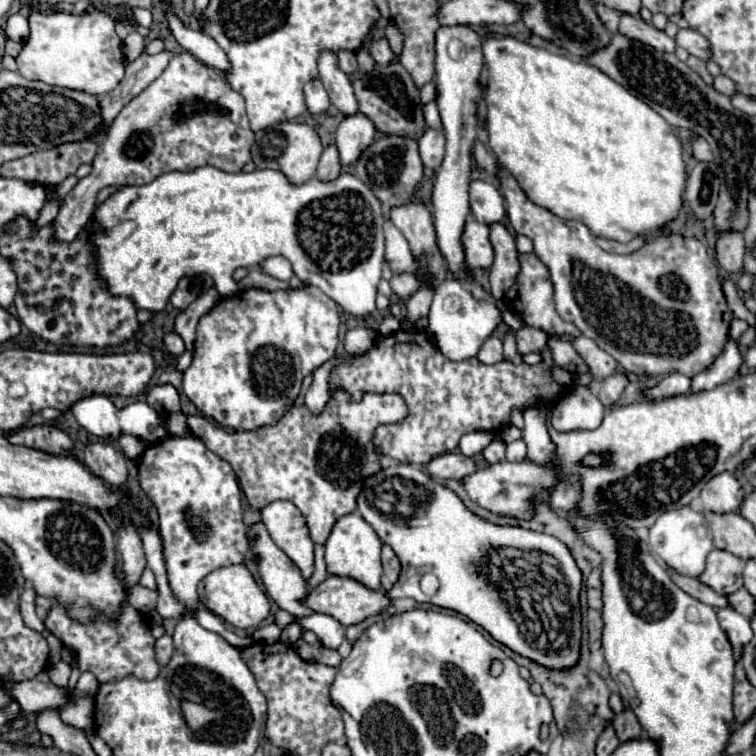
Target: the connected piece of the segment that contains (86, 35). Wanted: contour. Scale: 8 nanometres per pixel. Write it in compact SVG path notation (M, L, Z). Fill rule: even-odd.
M33 10L29 16L31 34L29 40L25 40L21 54L17 56L19 72L27 80L41 80L51 86L63 86L71 90L81 90L91 96L105 96L117 84L121 82L123 70L125 70L125 58L121 54L121 38L115 32L115 22L109 12L105 10L89 10L83 16L77 14L65 14L65 12L37 12Z

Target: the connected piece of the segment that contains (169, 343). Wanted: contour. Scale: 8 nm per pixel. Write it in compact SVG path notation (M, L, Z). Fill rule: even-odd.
M171 332L171 334L165 336L165 346L167 346L169 354L173 354L173 356L179 356L179 354L185 352L185 346L183 346L181 338L175 332Z

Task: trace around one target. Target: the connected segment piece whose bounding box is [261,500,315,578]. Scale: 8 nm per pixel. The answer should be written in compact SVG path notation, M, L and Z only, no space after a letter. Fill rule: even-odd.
M279 501L261 510L261 522L265 524L273 542L301 568L309 578L314 572L314 542L303 515L289 501Z

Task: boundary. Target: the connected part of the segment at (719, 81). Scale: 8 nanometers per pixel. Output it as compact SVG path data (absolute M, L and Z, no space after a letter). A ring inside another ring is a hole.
M717 76L715 78L715 82L713 82L713 88L717 90L717 92L721 92L721 94L725 94L725 96L733 96L737 90L735 90L735 84L733 84L733 80L729 80L727 76Z

